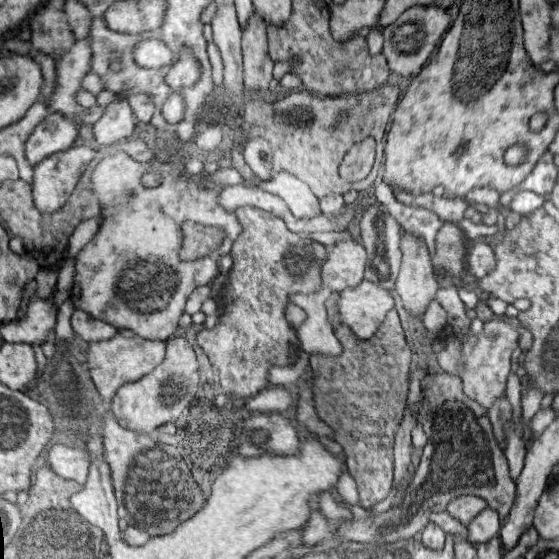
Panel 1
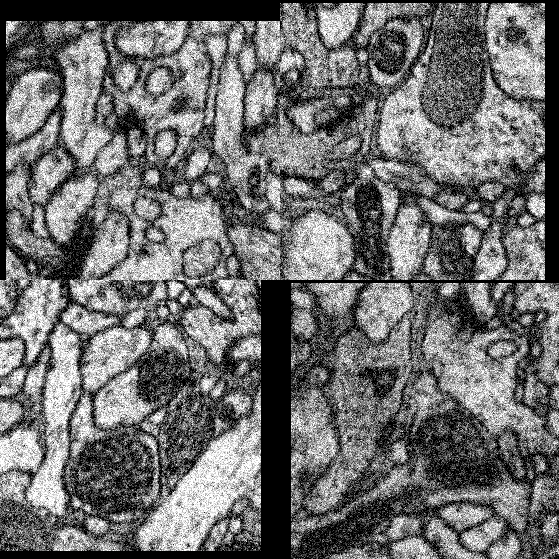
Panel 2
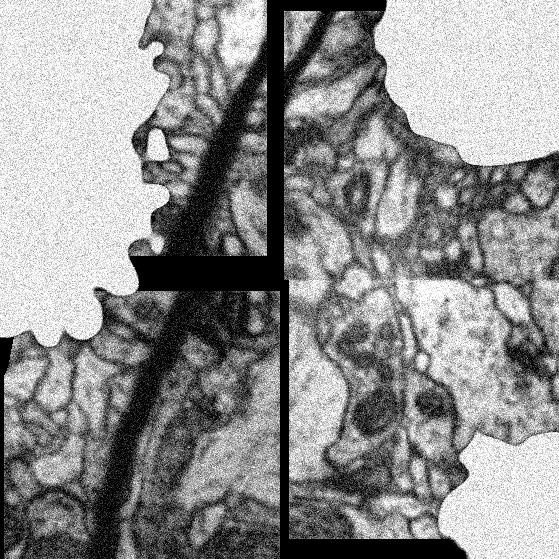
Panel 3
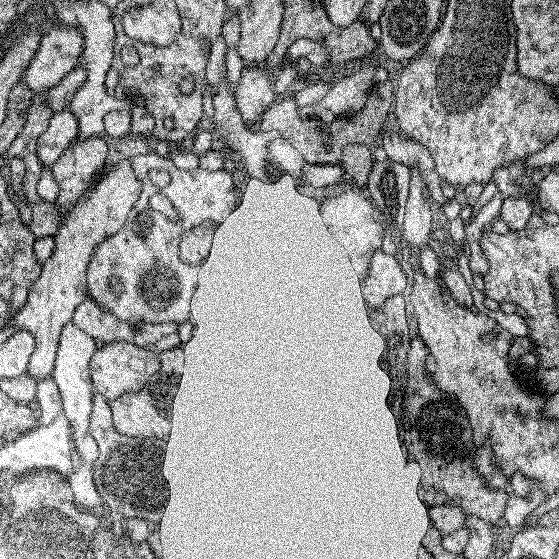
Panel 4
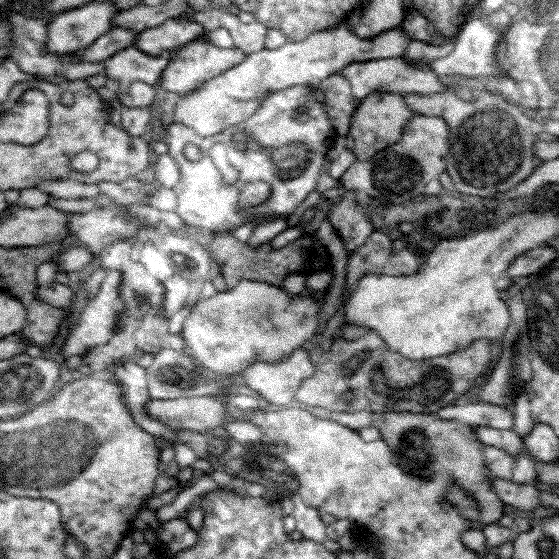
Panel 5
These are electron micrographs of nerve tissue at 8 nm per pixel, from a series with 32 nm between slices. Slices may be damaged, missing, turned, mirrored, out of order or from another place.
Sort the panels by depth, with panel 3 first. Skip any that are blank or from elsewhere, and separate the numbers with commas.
3, 5, 4, 2, 1

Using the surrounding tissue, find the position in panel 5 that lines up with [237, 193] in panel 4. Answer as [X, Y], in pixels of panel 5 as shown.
[200, 229]

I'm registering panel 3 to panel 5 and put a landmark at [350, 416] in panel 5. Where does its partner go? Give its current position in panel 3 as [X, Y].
[405, 338]

